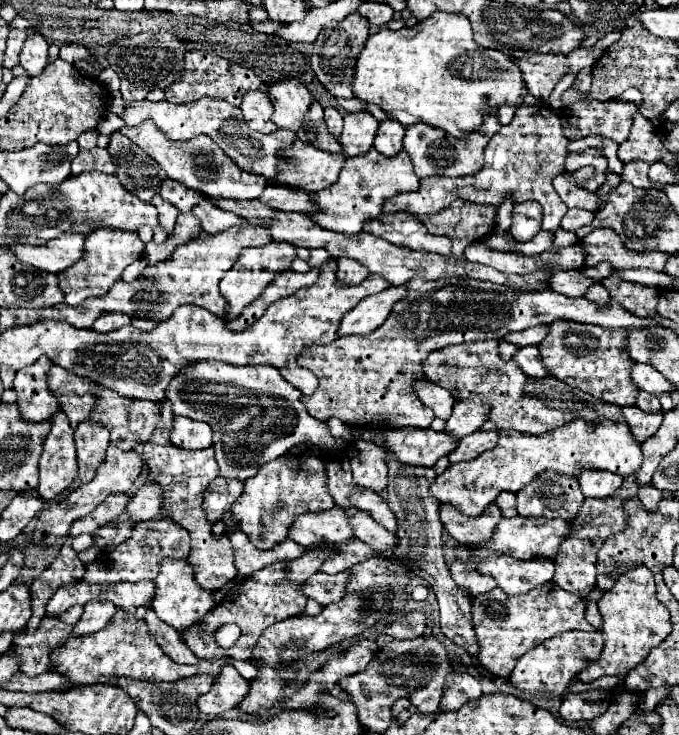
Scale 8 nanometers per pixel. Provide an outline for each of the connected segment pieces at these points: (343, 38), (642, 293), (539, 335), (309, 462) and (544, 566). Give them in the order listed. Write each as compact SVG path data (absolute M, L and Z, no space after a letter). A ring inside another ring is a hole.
M351 12L343 22L339 24L327 24L319 32L317 40L313 42L313 54L311 54L311 68L319 82L335 96L335 98L353 98L351 94L351 74L355 70L355 58L359 56L359 50L363 50L365 40L369 38L369 22L359 12Z
M617 274L603 278L601 284L609 290L609 294L613 298L619 300L619 304L627 312L641 316L641 318L649 318L657 312L655 306L657 306L657 300L659 300L659 292L655 288L649 288L649 286L643 286L643 284L623 282Z
M533 326L531 330L523 330L519 334L507 334L507 342L523 348L523 346L537 346L549 334L549 326Z
M297 446L293 450L313 450L307 454L287 452L283 458L275 458L259 468L259 472L249 478L243 486L243 494L233 502L231 514L239 528L249 536L249 540L259 550L271 550L275 544L283 542L289 534L291 524L299 514L329 510L335 506L327 490L325 460L317 446Z
M483 558L479 572L495 578L497 586L507 594L523 594L553 578L553 560L517 560L517 558Z

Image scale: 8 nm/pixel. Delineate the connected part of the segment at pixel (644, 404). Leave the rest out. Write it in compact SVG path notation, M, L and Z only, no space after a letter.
M639 392L639 398L637 398L637 406L643 410L643 412L663 412L661 404L659 404L659 398L655 398L653 394L647 394L647 392Z

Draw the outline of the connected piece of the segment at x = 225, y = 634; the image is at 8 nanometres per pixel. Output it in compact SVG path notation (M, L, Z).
M225 624L217 630L217 642L221 648L234 644L240 635L240 629L235 624Z

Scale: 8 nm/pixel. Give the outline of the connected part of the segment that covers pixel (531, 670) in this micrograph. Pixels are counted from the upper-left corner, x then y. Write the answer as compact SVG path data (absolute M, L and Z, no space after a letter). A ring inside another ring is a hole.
M563 632L547 642L531 648L523 658L519 658L513 674L511 684L527 694L541 696L541 698L561 698L569 686L569 682L583 672L589 662L597 660L603 650L603 634L601 632Z

